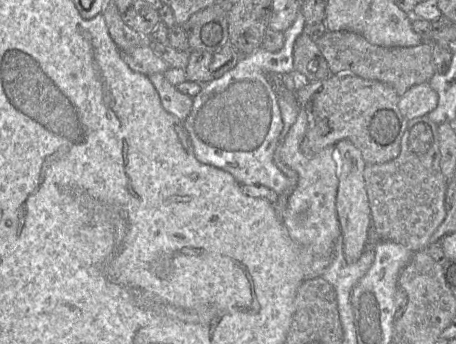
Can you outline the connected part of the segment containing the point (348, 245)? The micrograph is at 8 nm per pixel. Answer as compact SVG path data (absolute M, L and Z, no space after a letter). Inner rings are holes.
M347 140L335 144L338 159L338 189L336 195L336 212L341 229L343 253L348 263L359 259L366 245L368 229L371 226L371 210L364 181L366 162L355 145Z

